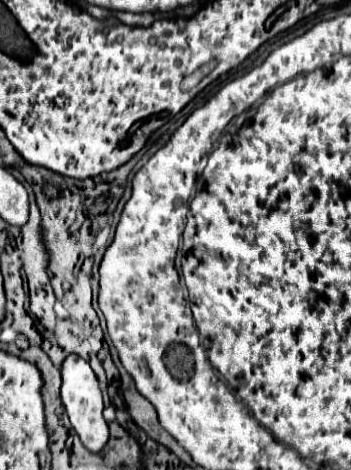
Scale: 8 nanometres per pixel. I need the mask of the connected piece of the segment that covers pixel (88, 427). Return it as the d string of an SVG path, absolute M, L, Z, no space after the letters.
M68 356L62 364L62 402L64 402L64 408L66 408L66 414L72 422L72 428L76 430L76 434L80 436L82 444L90 450L90 452L102 452L102 448L106 446L108 442L108 436L110 436L110 430L108 430L108 424L102 416L102 392L98 388L98 378L96 374L92 372L90 364L78 356Z

